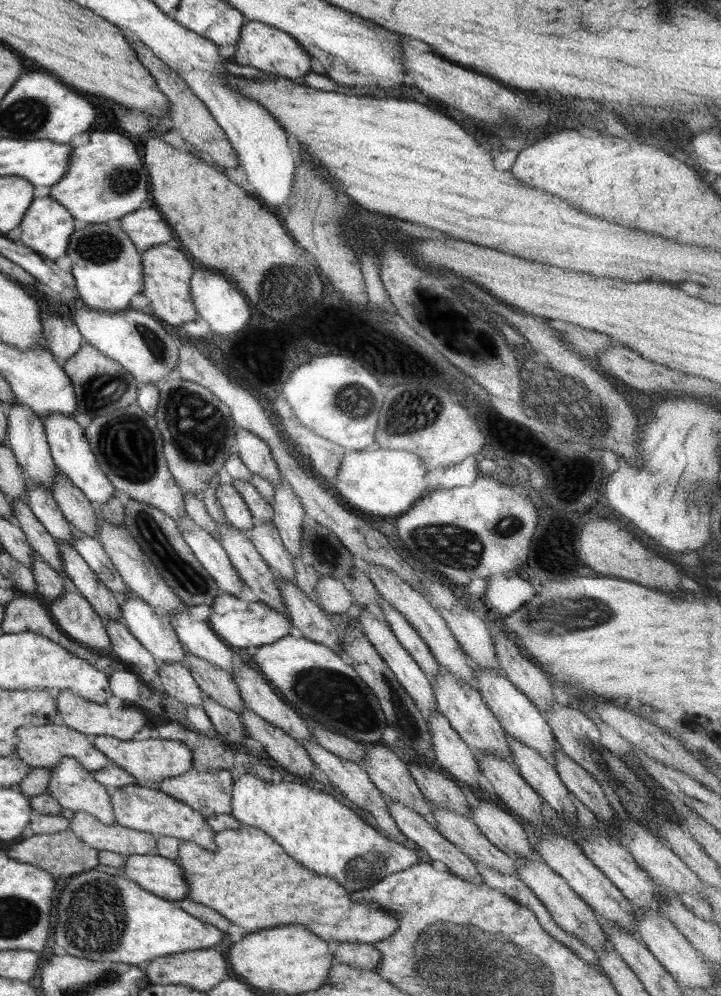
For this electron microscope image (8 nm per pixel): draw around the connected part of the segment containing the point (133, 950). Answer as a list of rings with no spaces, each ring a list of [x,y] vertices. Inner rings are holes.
[[[90,869],[72,878],[58,896],[54,940],[66,954],[143,967],[160,956],[220,945],[224,931],[190,915],[126,877]]]

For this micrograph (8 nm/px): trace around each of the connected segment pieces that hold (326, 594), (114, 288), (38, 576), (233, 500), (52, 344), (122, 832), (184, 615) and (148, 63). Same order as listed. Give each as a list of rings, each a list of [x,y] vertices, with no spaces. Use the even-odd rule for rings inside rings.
[[[322,576],[316,582],[316,594],[320,608],[330,614],[346,614],[352,619],[360,616],[360,607],[354,602],[342,581]]]
[[[120,219],[104,224],[76,222],[67,255],[72,259],[76,290],[89,309],[123,311],[130,308],[130,300],[136,294],[142,293],[142,257],[134,242],[123,232]]]
[[[36,552],[32,555],[31,570],[36,582],[36,595],[43,602],[52,602],[56,597],[66,591],[62,580],[62,574],[54,570],[54,568],[50,566],[50,563],[46,563]]]
[[[218,484],[214,494],[225,512],[226,520],[232,526],[239,528],[242,532],[254,526],[252,513],[248,505],[232,484]]]
[[[56,314],[42,322],[42,339],[42,347],[54,358],[68,359],[78,353],[85,343],[73,318],[66,314]]]
[[[76,812],[70,818],[69,829],[83,843],[99,851],[110,851],[124,856],[134,854],[158,855],[158,836],[137,832],[119,825],[107,826],[85,812]]]
[[[186,603],[182,605],[182,611],[174,613],[168,619],[180,642],[188,647],[190,653],[199,656],[230,674],[234,674],[236,654],[210,628],[208,620],[198,621],[198,619],[194,619],[192,613],[188,611]]]
[[[131,35],[126,39],[130,39],[130,45],[136,49],[138,59],[144,64],[146,70],[150,71],[150,75],[154,77],[154,81],[156,81],[156,85],[158,85],[160,91],[166,95],[166,98],[170,99],[170,110],[168,110],[167,116],[172,120],[173,128],[178,130],[188,144],[192,144],[194,148],[206,152],[206,154],[212,158],[213,162],[219,164],[219,166],[238,168],[239,161],[238,157],[236,157],[237,152],[230,144],[226,133],[218,126],[216,119],[214,119],[214,116],[212,116],[212,113],[206,108],[202,100],[190,90],[188,83],[178,77],[176,72],[170,70],[170,67],[167,67],[146,44],[134,40]]]

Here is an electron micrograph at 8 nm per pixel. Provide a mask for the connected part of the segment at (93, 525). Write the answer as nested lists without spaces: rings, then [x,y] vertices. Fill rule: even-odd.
[[[58,470],[54,475],[52,497],[62,511],[64,518],[78,530],[98,538],[100,520],[97,518],[94,504],[85,498],[85,494],[75,487],[64,473]]]

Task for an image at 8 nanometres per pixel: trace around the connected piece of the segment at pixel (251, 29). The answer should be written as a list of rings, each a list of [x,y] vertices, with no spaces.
[[[254,19],[247,20],[242,25],[235,54],[231,60],[244,66],[254,66],[262,72],[272,72],[272,74],[277,74],[280,77],[289,78],[291,81],[300,81],[312,71],[310,65],[312,64],[312,57],[294,37],[284,31],[279,31],[276,27],[271,27],[269,24]]]

